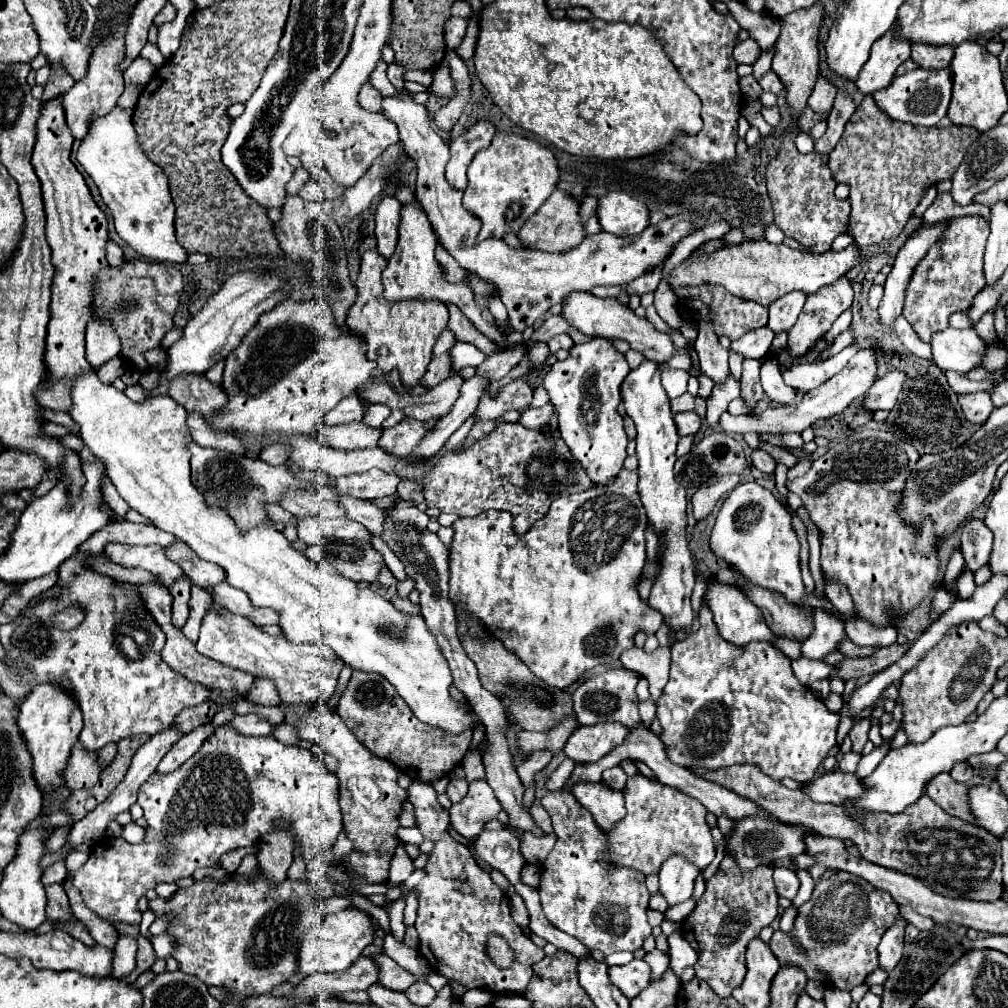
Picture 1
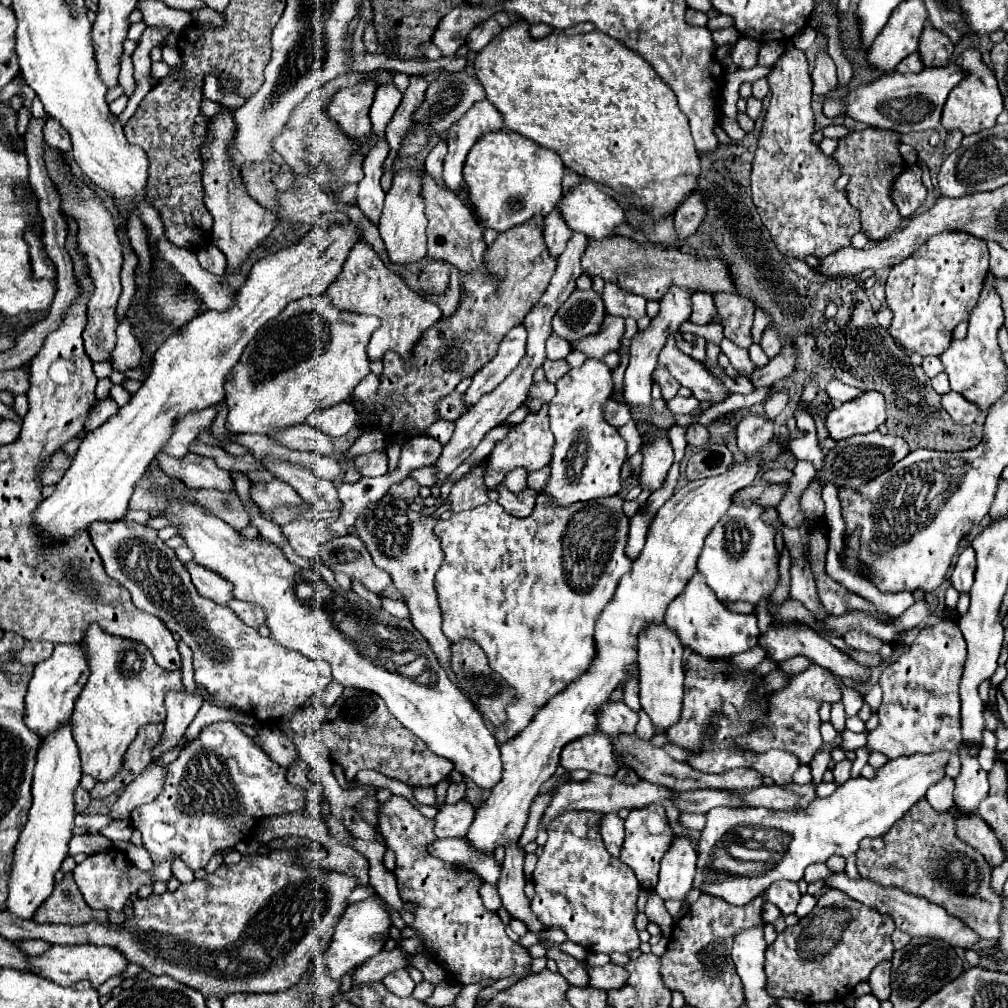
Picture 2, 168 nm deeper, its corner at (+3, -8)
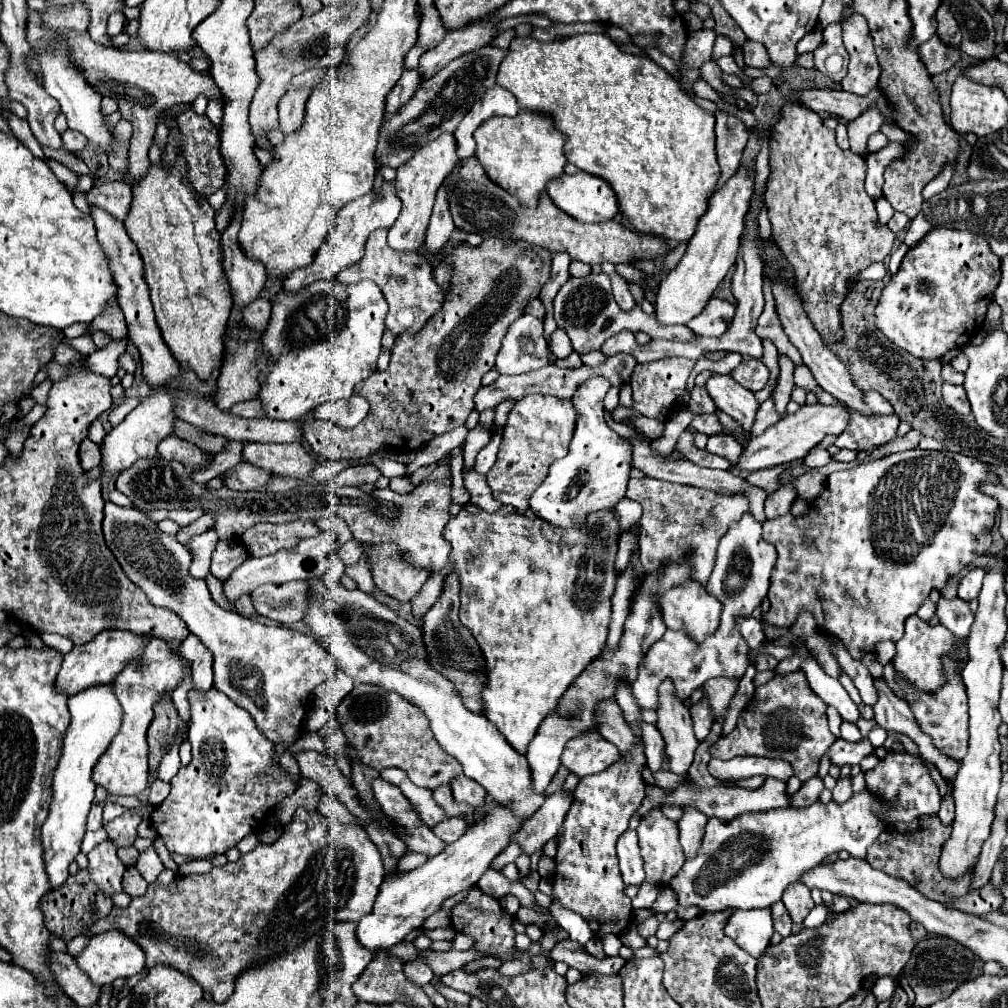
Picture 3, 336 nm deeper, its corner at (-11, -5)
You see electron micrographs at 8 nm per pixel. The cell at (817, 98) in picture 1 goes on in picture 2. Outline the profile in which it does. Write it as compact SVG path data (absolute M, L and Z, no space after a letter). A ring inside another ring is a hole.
M820 52L814 62L812 82L814 82L814 94L818 94L818 96L826 96L838 84L836 66L832 64L832 58L826 52Z

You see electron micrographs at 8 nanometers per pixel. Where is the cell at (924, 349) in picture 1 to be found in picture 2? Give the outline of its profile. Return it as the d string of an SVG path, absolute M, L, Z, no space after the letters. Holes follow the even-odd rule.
M926 356L924 362L922 362L922 368L924 368L924 372L926 372L928 378L934 378L936 374L940 374L944 370L942 362L936 356Z

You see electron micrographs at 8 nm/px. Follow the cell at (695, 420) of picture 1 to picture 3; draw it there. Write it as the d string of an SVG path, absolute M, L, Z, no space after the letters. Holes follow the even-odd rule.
M714 435L708 439L706 449L718 457L728 459L730 465L738 465L738 457L742 455L744 447L730 435Z

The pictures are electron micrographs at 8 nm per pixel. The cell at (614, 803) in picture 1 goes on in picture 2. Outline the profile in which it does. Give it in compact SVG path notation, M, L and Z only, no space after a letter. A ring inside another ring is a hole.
M604 814L604 820L600 822L600 834L608 852L612 856L620 856L624 842L624 820L618 814Z

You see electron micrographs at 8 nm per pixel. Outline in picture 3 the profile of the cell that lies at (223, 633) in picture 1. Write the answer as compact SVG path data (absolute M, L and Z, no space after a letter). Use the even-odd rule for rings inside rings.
M106 501L104 507L104 539L108 549L114 553L122 569L126 571L126 577L136 583L150 599L150 603L166 607L174 611L188 627L190 633L194 633L214 655L214 687L220 689L224 695L228 695L236 705L246 709L252 719L256 721L256 727L264 737L268 737L270 743L280 745L280 743L292 743L300 729L302 729L302 719L306 713L308 699L322 681L332 677L336 673L336 659L330 651L326 651L314 637L286 629L286 627L268 627L262 625L254 619L246 619L238 615L236 611L226 611L218 607L208 591L208 585L204 579L194 579L188 575L188 567L192 563L190 551L178 543L174 535L166 535L158 529L154 521L150 521L148 515L144 515L138 509L128 509L128 507L118 507L110 501Z

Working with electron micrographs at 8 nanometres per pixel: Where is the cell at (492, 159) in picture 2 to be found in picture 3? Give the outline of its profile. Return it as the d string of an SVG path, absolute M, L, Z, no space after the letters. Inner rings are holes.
M518 111L516 117L492 117L492 121L484 121L476 131L474 131L474 141L476 141L476 157L482 161L486 175L500 185L504 191L510 195L518 197L522 205L534 207L538 205L538 197L546 191L546 183L554 177L560 177L564 173L564 137L558 131L554 119L546 113L536 113L536 111Z

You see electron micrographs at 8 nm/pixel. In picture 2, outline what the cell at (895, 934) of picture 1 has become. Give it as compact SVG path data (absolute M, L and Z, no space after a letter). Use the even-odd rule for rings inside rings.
M884 960L870 974L868 984L872 988L872 994L878 1000L886 1000L890 996L890 970L892 970L892 962L890 960Z

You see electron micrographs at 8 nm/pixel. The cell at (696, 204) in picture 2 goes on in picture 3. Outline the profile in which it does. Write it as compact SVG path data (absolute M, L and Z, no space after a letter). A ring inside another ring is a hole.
M718 109L716 111L716 151L718 151L720 169L722 169L722 179L718 181L718 189L736 173L746 141L748 141L748 131L744 123L738 117Z

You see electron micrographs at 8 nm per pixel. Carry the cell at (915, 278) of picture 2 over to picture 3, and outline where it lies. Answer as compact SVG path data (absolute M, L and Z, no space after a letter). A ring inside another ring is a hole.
M932 229L904 255L900 269L892 275L890 283L882 289L874 309L876 327L900 349L918 359L940 359L954 347L964 347L980 329L992 303L994 291L1000 283L1000 257L990 251L984 237L960 229Z

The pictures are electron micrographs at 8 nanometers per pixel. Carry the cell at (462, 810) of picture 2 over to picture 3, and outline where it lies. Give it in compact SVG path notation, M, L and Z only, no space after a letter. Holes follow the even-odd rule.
M450 817L450 819L444 819L442 823L438 823L432 831L438 839L446 841L446 845L454 843L458 837L462 837L466 833L466 821L462 817Z

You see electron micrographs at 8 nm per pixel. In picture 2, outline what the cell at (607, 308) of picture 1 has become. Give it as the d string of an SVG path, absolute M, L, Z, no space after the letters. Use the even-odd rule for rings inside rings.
M676 332L670 334L666 346L662 348L658 356L658 366L668 368L668 372L686 388L692 390L692 394L698 400L710 400L710 402L722 402L726 390L716 384L714 376L704 368L702 362L690 358L688 354L680 352L674 340Z

